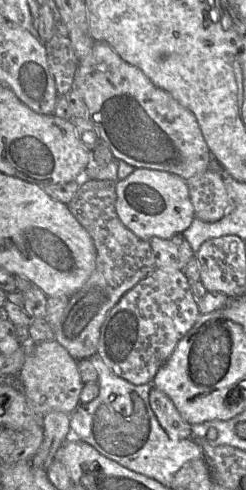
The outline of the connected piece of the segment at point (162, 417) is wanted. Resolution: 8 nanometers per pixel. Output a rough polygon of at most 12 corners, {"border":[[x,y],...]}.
{"border":[[152,387],[149,401],[171,439],[190,439],[192,425]]}

